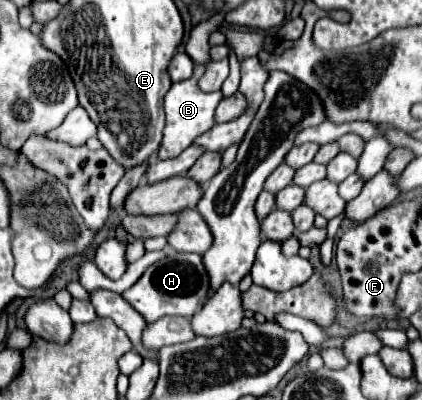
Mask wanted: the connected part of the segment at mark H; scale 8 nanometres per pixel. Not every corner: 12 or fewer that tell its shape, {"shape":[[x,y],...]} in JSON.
{"shape":[[171,251],[123,293],[153,323],[207,299],[201,255]]}

